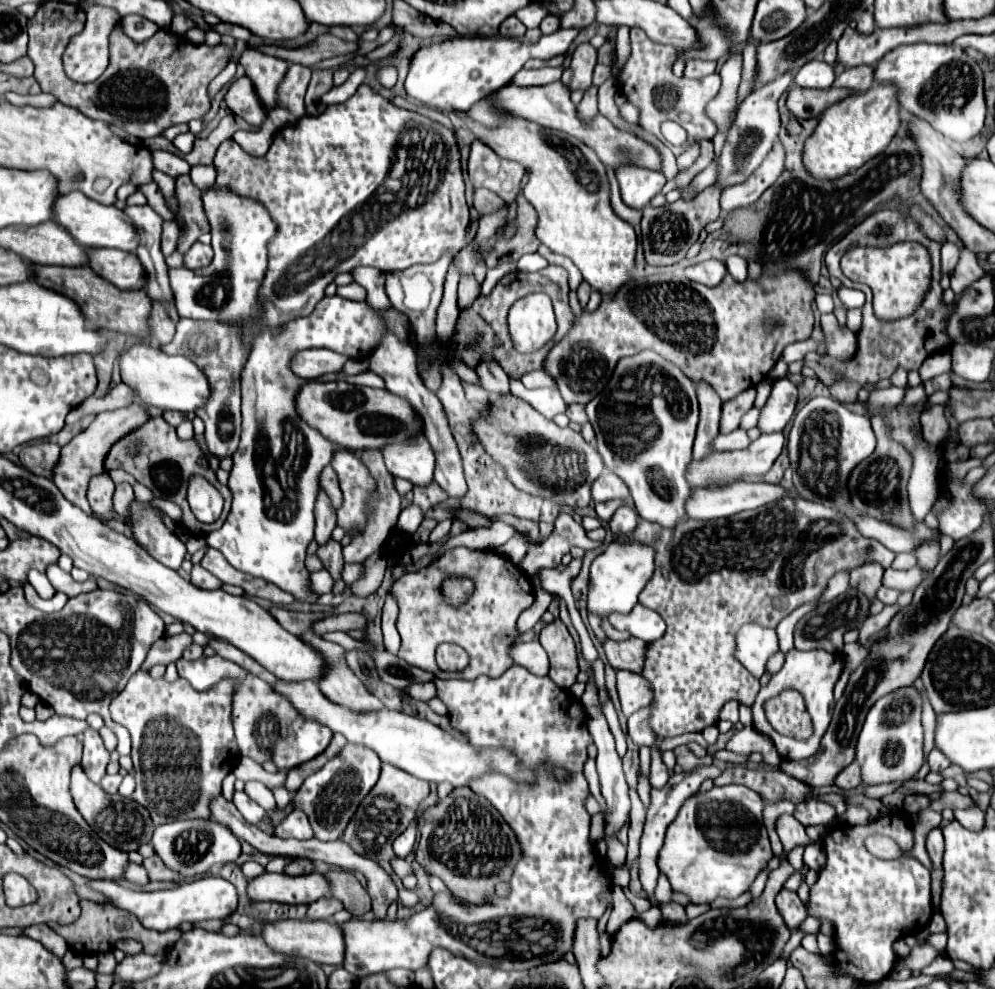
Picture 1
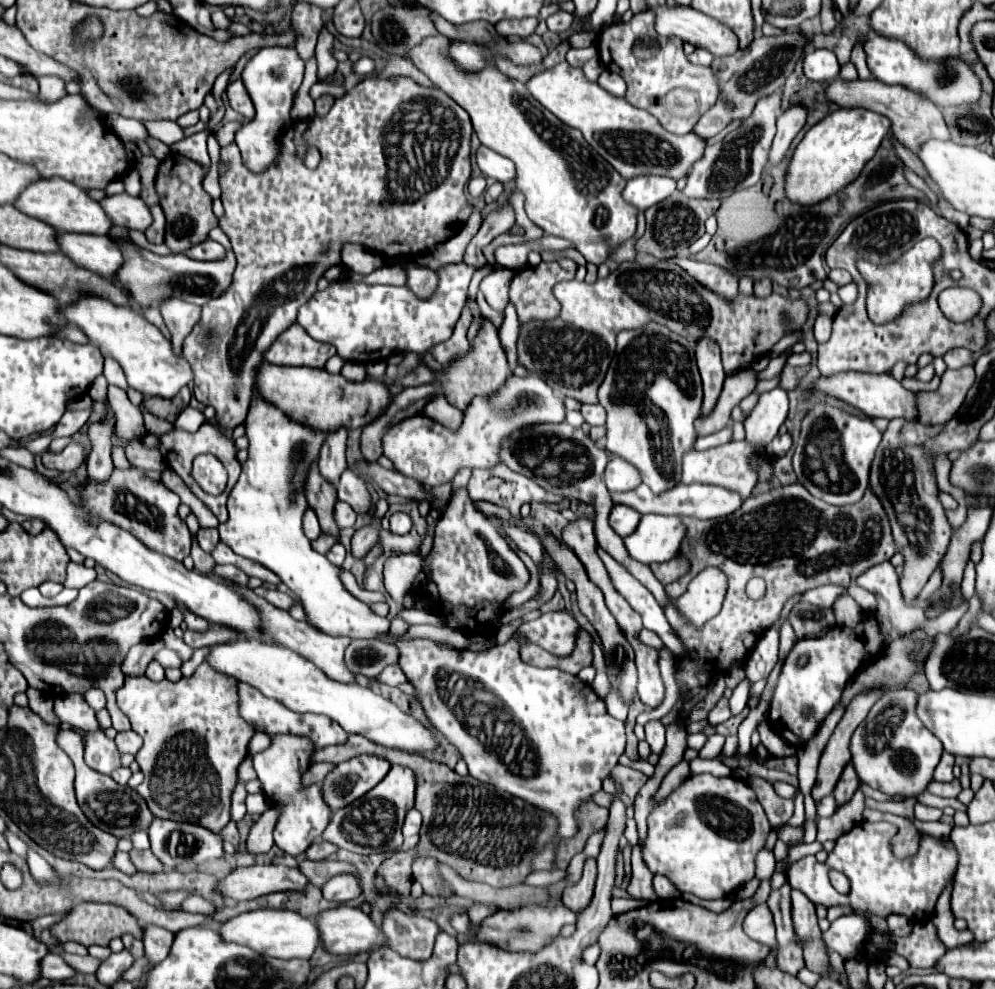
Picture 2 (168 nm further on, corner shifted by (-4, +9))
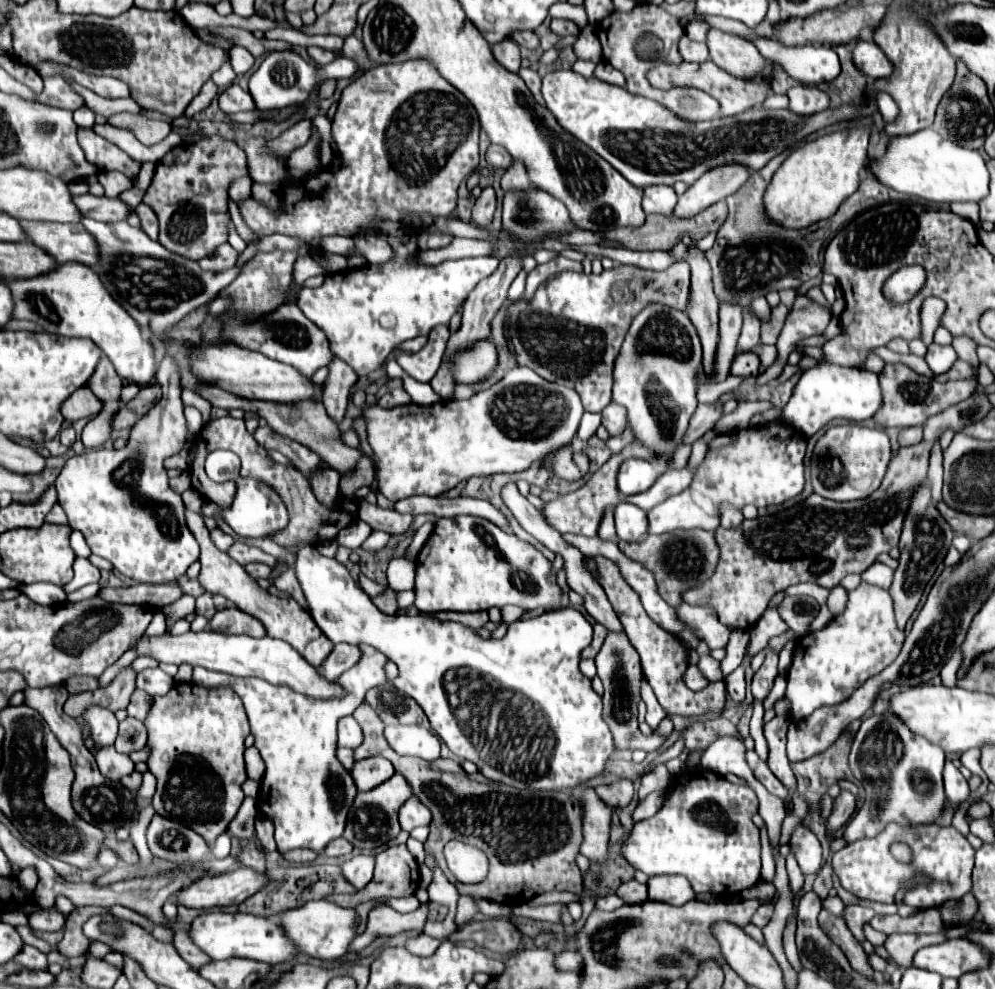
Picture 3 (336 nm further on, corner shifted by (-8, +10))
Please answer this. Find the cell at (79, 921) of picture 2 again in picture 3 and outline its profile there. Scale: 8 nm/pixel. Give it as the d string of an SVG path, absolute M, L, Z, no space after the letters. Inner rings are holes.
M78 907L74 913L70 913L66 917L66 925L64 925L64 939L58 945L58 951L66 957L80 957L86 953L90 939L84 937L82 933L82 925L90 915L96 913L104 913L104 909L98 907Z

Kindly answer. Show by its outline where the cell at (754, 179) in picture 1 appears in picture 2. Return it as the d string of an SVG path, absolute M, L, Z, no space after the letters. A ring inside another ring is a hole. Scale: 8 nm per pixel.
M794 106L794 108L782 112L782 116L776 122L778 132L774 136L774 144L772 144L770 154L768 154L768 168L774 168L774 164L782 162L784 154L790 148L790 142L802 130L804 122L806 122L806 110L800 108L800 106Z

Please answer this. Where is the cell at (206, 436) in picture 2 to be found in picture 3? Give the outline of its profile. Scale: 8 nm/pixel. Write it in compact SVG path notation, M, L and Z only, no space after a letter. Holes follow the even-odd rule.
M222 417L222 419L212 419L202 433L198 435L198 445L196 445L196 459L192 463L192 479L196 481L196 489L208 499L218 503L220 507L228 507L230 499L236 495L236 483L228 481L228 483L214 483L212 479L208 479L208 475L204 473L204 459L208 457L208 453L212 453L214 449L226 449L234 451L240 461L242 461L242 469L240 469L240 477L252 477L252 479L262 479L266 485L274 487L274 491L278 491L282 503L286 503L286 509L290 511L290 525L286 525L286 531L278 531L274 533L270 539L282 547L292 547L298 543L326 543L336 539L338 531L348 527L356 517L358 517L358 497L356 491L364 485L372 485L374 481L374 465L370 461L370 457L362 455L360 461L356 463L356 469L350 473L342 473L340 475L340 487L338 487L338 497L332 505L324 505L316 499L308 479L302 475L302 471L298 471L296 467L290 465L280 465L274 463L272 457L266 453L264 447L260 447L254 437L246 431L244 421L242 419L234 419L234 417Z

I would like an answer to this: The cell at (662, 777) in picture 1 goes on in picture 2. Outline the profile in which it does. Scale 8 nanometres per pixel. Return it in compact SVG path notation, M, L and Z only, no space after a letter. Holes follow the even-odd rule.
M654 720L654 722L648 722L644 730L646 730L646 742L650 744L652 752L660 756L664 750L664 724Z

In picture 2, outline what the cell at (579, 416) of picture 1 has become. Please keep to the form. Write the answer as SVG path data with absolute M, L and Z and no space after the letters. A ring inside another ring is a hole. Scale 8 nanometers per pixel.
M584 404L580 408L580 412L582 412L586 424L590 424L590 426L604 426L604 422L606 422L606 412L600 404Z

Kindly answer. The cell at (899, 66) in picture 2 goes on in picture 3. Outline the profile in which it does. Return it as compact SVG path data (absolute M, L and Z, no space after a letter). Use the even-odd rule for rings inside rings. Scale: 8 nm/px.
M858 41L852 51L852 61L870 79L886 77L892 71L892 63L874 41Z

